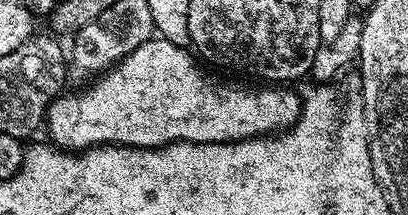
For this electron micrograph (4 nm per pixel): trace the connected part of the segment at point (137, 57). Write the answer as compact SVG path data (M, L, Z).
M153 36L84 87L89 89L57 96L46 116L51 144L65 151L83 151L102 145L158 149L176 141L245 141L291 129L300 118L299 92L291 93L288 87L260 90L227 85L204 77L195 60L185 46Z

